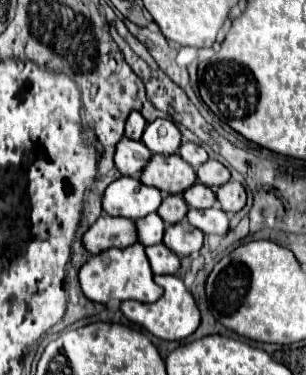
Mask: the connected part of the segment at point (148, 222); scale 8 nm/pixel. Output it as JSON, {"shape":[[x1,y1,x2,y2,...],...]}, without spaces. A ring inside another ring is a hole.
{"shape":[[150,214,142,220,136,220,136,234,138,234,138,242,142,246,152,246,152,244,160,244,162,242,162,234,164,234,164,222,158,214]]}

